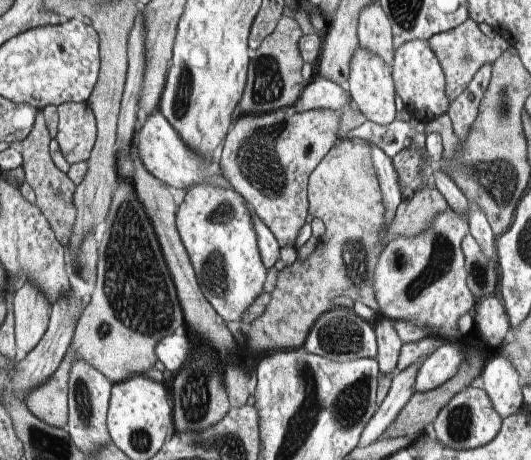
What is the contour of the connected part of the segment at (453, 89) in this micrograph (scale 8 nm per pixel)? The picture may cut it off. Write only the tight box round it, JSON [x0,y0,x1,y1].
[429,19,510,101]

